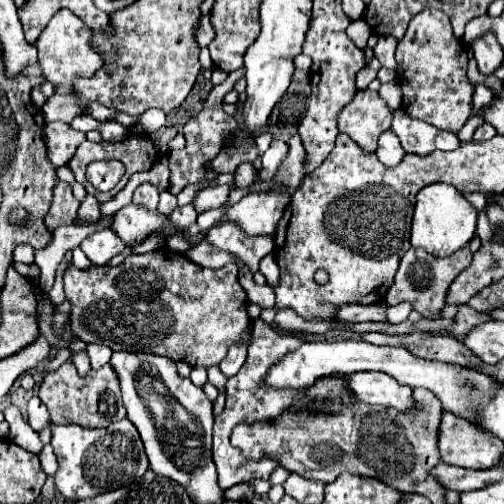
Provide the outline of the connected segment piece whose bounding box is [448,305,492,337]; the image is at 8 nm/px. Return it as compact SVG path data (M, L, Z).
M462 305L458 315L456 315L456 323L448 329L448 333L454 335L454 337L464 337L472 327L476 327L480 323L486 323L486 321L492 321L492 317L488 313L478 313L472 307Z

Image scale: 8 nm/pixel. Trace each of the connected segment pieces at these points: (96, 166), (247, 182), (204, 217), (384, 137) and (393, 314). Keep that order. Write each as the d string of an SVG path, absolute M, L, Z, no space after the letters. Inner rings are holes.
M94 161L87 166L89 182L98 191L110 191L124 175L124 165L120 161Z
M244 163L236 169L236 175L234 175L234 181L236 181L236 187L250 187L256 179L256 171L252 169L252 163Z
M226 205L226 207L220 207L220 209L208 209L208 211L204 211L204 213L200 213L198 215L198 227L200 229L210 229L212 225L214 225L214 221L218 221L220 217L222 217L222 213L228 209L230 205Z
M386 131L380 135L378 139L378 149L376 149L376 157L386 165L386 167L396 167L402 159L404 159L406 151L402 149L398 137L392 131Z
M398 303L398 305L394 305L394 307L388 307L387 318L390 319L391 324L399 324L402 323L404 319L408 319L410 311L412 311L412 305L408 305L408 303Z

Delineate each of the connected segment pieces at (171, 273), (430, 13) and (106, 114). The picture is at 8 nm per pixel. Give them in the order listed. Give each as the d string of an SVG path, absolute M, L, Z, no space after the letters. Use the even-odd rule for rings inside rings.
M160 249L160 251L152 251L152 253L144 253L144 255L128 255L118 267L96 267L96 265L92 265L86 271L70 267L64 273L64 293L72 303L72 317L70 317L72 333L84 343L108 345L112 351L142 351L142 353L152 353L152 355L164 355L164 357L168 357L176 363L184 361L192 367L200 365L200 367L208 369L212 365L218 365L224 359L224 355L228 353L228 347L232 343L240 343L240 341L250 343L250 339L252 339L252 335L248 335L248 329L250 329L250 319L248 319L248 313L246 313L248 297L246 297L246 291L242 289L242 285L238 283L238 267L234 263L224 265L220 269L208 269L208 267L200 267L200 265L192 263L190 259L186 259L180 253L174 253L170 249Z
M426 9L418 13L410 21L406 35L398 41L396 61L404 69L402 75L398 75L398 83L404 93L402 95L404 111L410 117L430 123L438 129L452 133L460 131L462 125L472 115L474 85L466 77L468 65L466 47L460 39L452 35L448 15L438 9Z
M90 105L90 117L94 117L94 119L100 119L100 121L106 121L106 119L114 119L116 117L116 111L112 111L112 109L108 109L108 107L104 107L104 105Z

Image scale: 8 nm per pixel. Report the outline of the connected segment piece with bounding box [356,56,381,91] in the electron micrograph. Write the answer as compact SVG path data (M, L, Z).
M374 56L370 60L370 63L367 67L360 70L356 76L356 89L363 90L368 87L368 85L376 78L378 70L381 68L381 65L377 58Z

